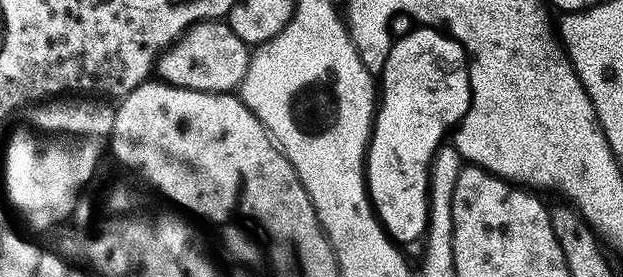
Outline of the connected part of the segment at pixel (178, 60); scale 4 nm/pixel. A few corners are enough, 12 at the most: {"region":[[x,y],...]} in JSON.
{"region":[[203,21],[156,63],[165,85],[235,94],[253,50]]}

